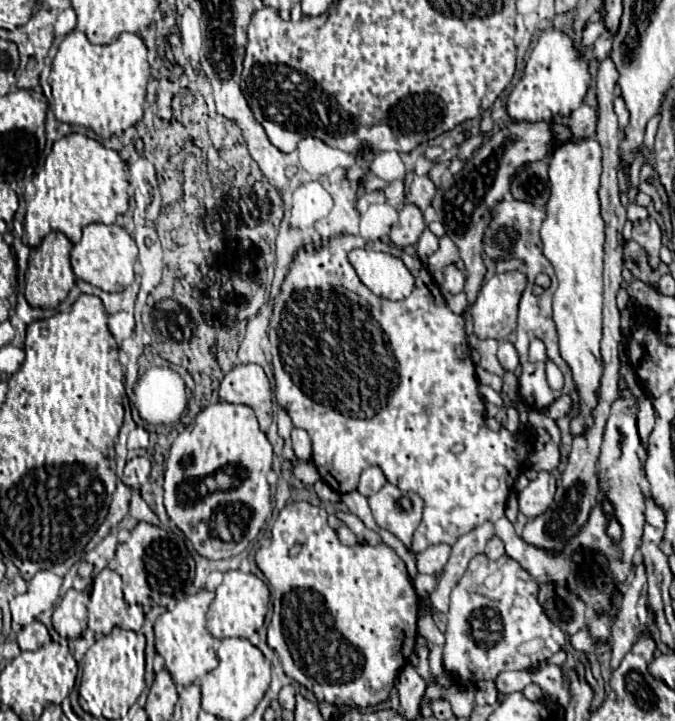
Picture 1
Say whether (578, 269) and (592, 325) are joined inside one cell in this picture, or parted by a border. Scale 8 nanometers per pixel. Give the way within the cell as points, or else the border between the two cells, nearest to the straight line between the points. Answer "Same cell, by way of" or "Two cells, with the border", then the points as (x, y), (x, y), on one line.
Same cell, by way of (588, 314)

